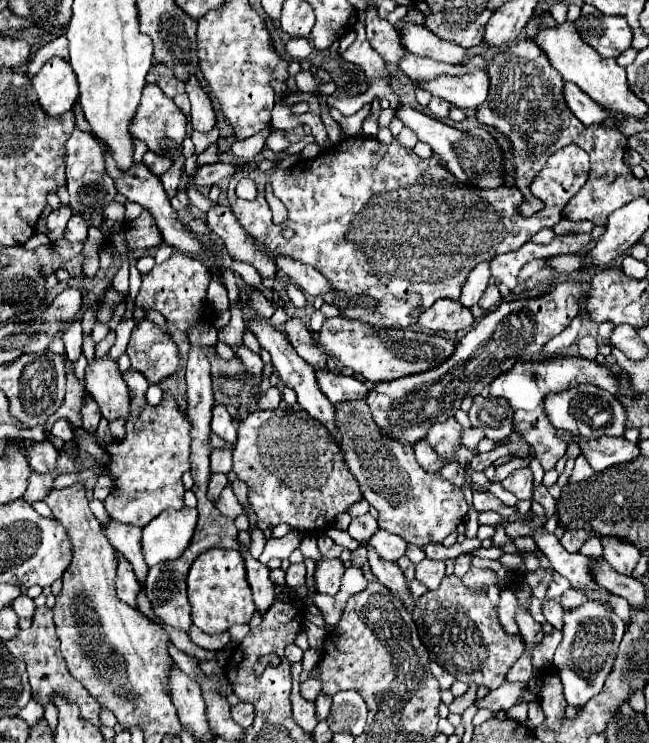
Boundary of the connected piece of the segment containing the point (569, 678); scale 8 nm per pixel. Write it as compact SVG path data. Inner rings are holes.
M589 601L577 609L565 613L563 641L555 651L555 669L559 671L565 699L573 707L583 707L587 701L601 693L607 675L613 669L613 661L619 651L619 641L625 633L625 623L603 603Z

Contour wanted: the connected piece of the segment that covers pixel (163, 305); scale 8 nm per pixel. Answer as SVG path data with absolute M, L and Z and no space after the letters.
M175 251L165 263L155 265L149 273L141 275L143 283L137 295L137 307L143 311L159 311L169 323L173 323L177 329L185 331L193 325L201 323L213 323L215 311L207 309L207 267L193 257L187 257L185 253Z

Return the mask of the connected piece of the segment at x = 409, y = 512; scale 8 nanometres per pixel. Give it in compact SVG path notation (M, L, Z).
M345 401L335 407L345 463L359 481L363 497L379 511L379 527L419 547L443 541L467 515L467 503L461 489L441 475L427 473L415 461L411 445L401 445L385 437L371 419L365 401Z

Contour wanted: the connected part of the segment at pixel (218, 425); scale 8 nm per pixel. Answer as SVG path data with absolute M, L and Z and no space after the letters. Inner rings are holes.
M215 405L213 407L213 419L211 419L211 429L227 443L237 441L237 429L231 421L231 415L225 405Z

